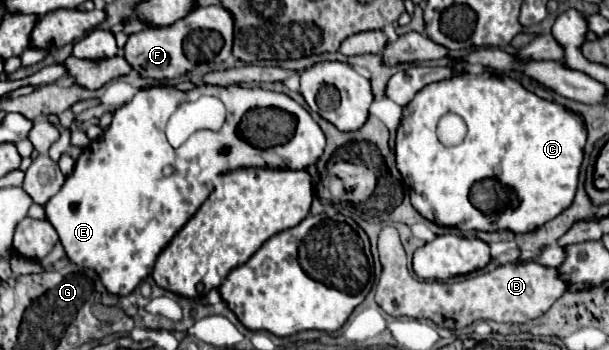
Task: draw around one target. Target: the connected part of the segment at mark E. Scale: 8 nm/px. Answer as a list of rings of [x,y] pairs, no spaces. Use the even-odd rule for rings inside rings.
[[[202,85],[192,91],[178,91],[172,87],[144,89],[138,91],[128,105],[120,107],[104,135],[82,151],[74,171],[66,177],[64,187],[46,201],[44,211],[46,219],[58,231],[70,261],[94,269],[110,293],[128,295],[146,279],[158,253],[212,193],[212,179],[216,175],[248,165],[306,169],[320,159],[324,147],[326,139],[320,125],[304,107],[284,93],[260,87],[246,89],[240,85]],[[200,95],[214,95],[228,107],[226,123],[218,133],[194,133],[180,149],[174,149],[166,141],[164,127],[182,103],[196,101]],[[250,107],[278,107],[298,119],[292,139],[284,145],[268,149],[250,145],[256,163],[248,163],[248,147],[234,147],[236,127]],[[272,149],[278,149],[274,153],[284,159],[272,159]],[[166,165],[174,167],[174,173],[168,177],[162,173]]]

